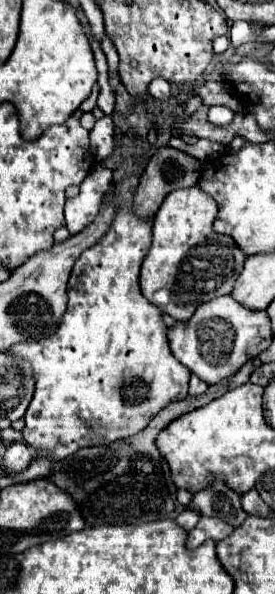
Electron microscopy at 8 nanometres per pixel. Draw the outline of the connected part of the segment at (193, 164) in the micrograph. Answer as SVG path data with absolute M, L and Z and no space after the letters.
M159 146L155 150L155 154L149 158L149 164L145 168L145 172L141 174L141 182L137 186L137 194L135 194L135 210L139 216L145 216L145 218L153 218L153 214L157 214L159 206L163 204L165 196L171 192L171 190L177 190L177 188L187 188L187 186L193 186L197 184L199 180L199 166L201 162L177 148L171 148L171 146Z

